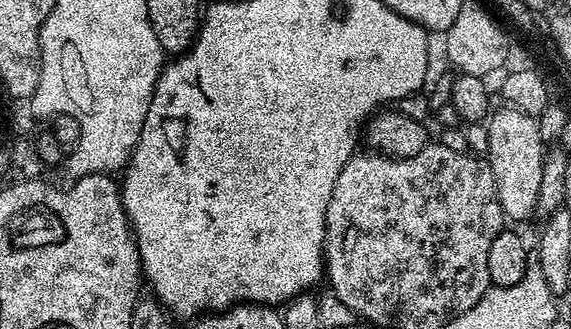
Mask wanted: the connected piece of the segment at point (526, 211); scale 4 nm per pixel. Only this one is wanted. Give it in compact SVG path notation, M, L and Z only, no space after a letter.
M503 105L503 110L495 109L485 123L488 134L486 154L496 180L496 192L500 208L507 219L522 222L535 217L540 196L540 176L544 173L544 143L540 136L538 119L533 114L525 114L515 106Z

